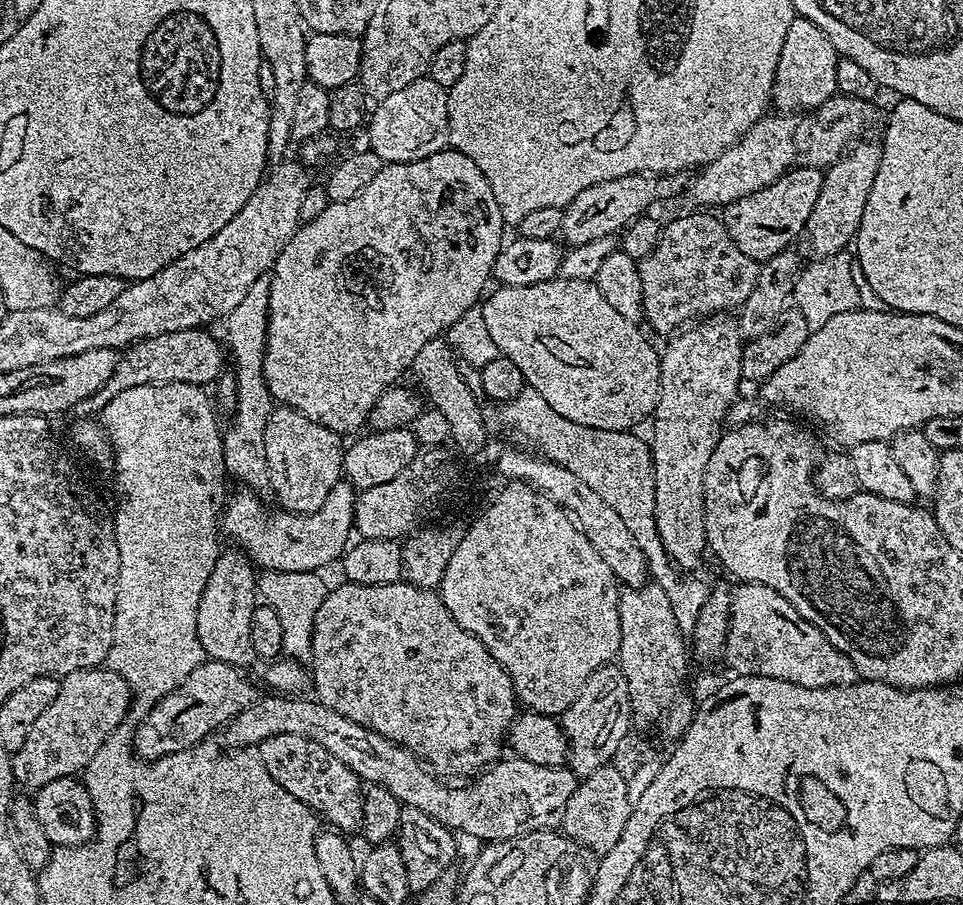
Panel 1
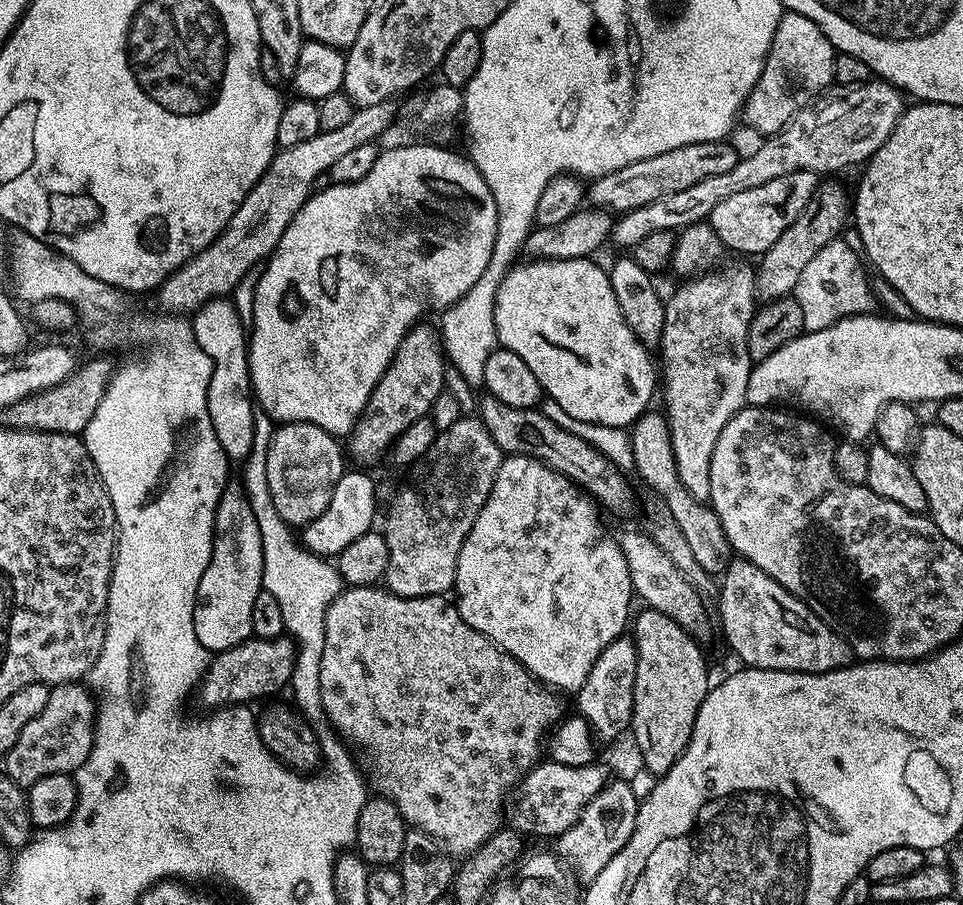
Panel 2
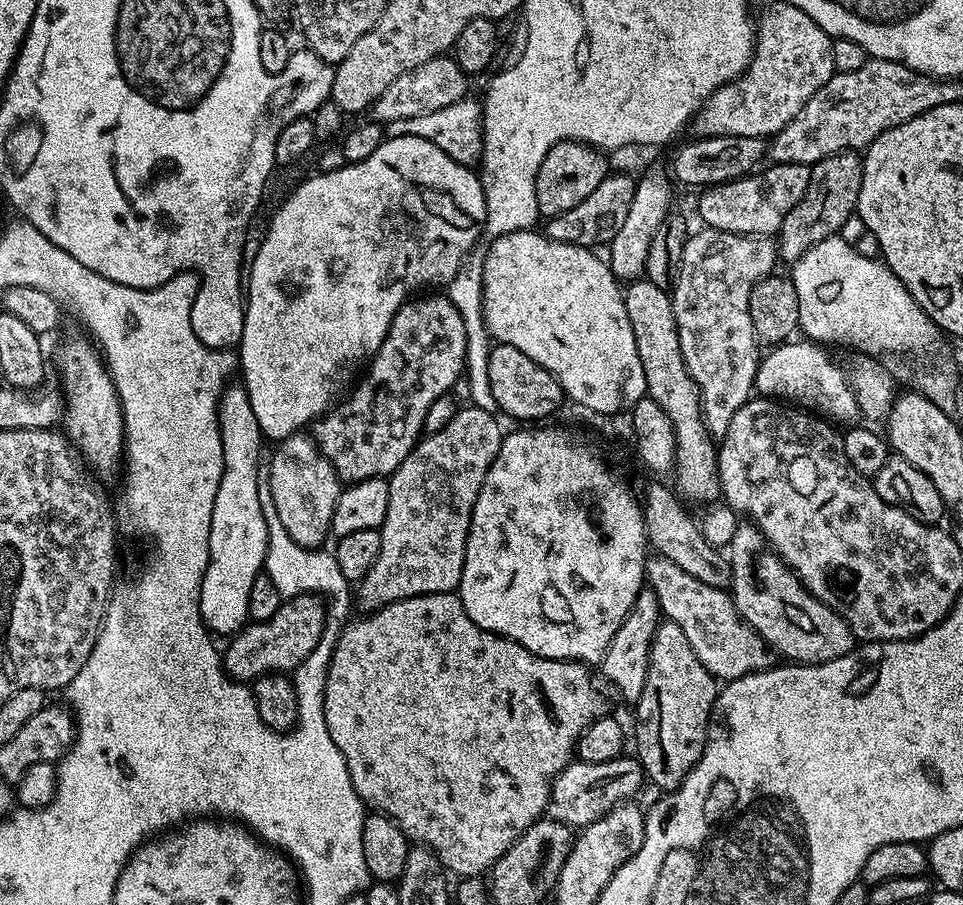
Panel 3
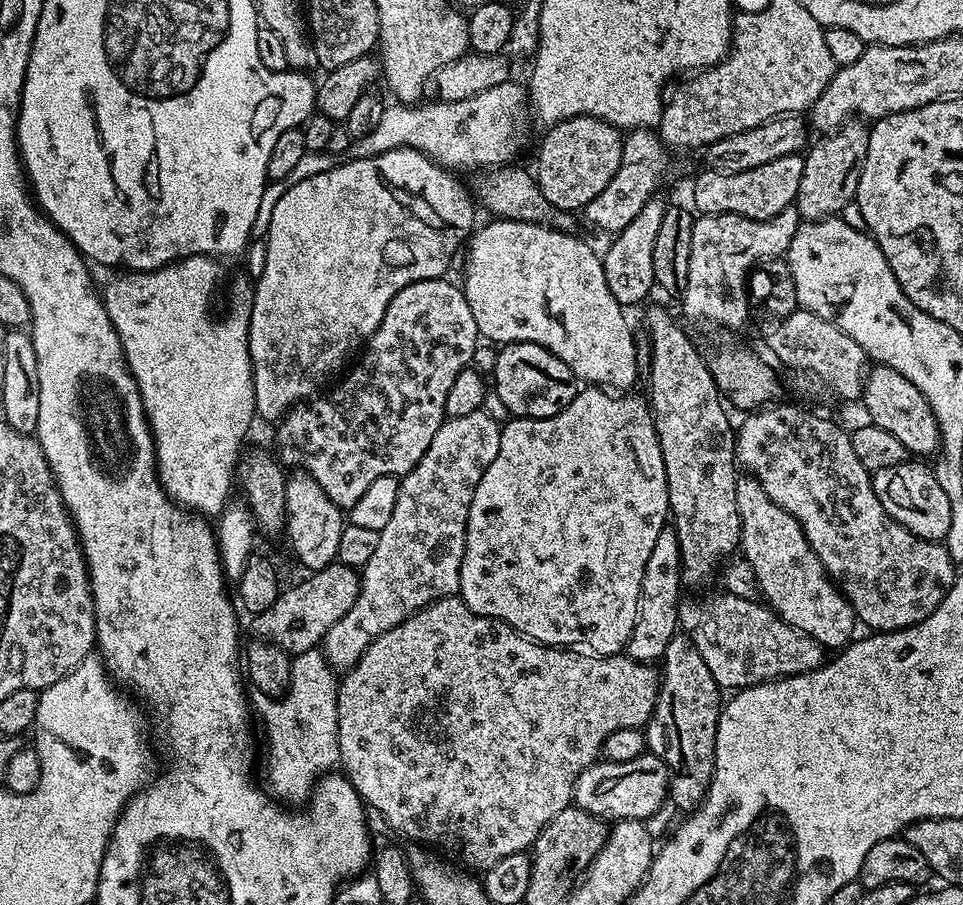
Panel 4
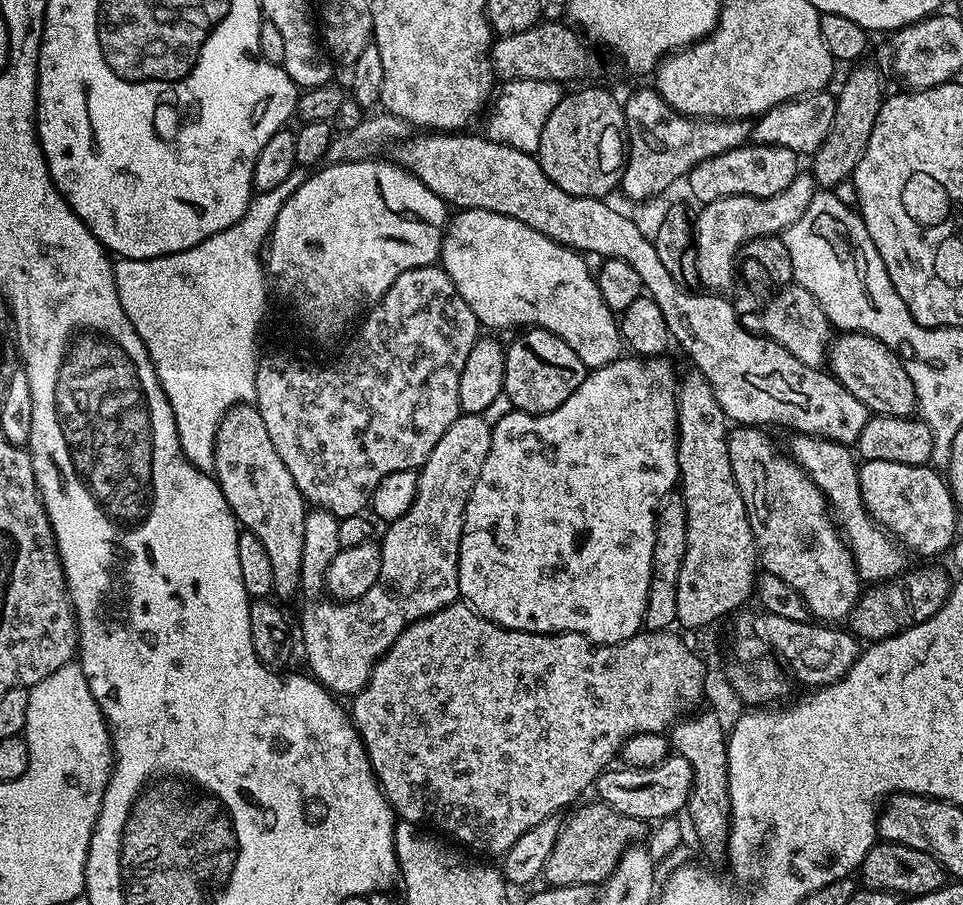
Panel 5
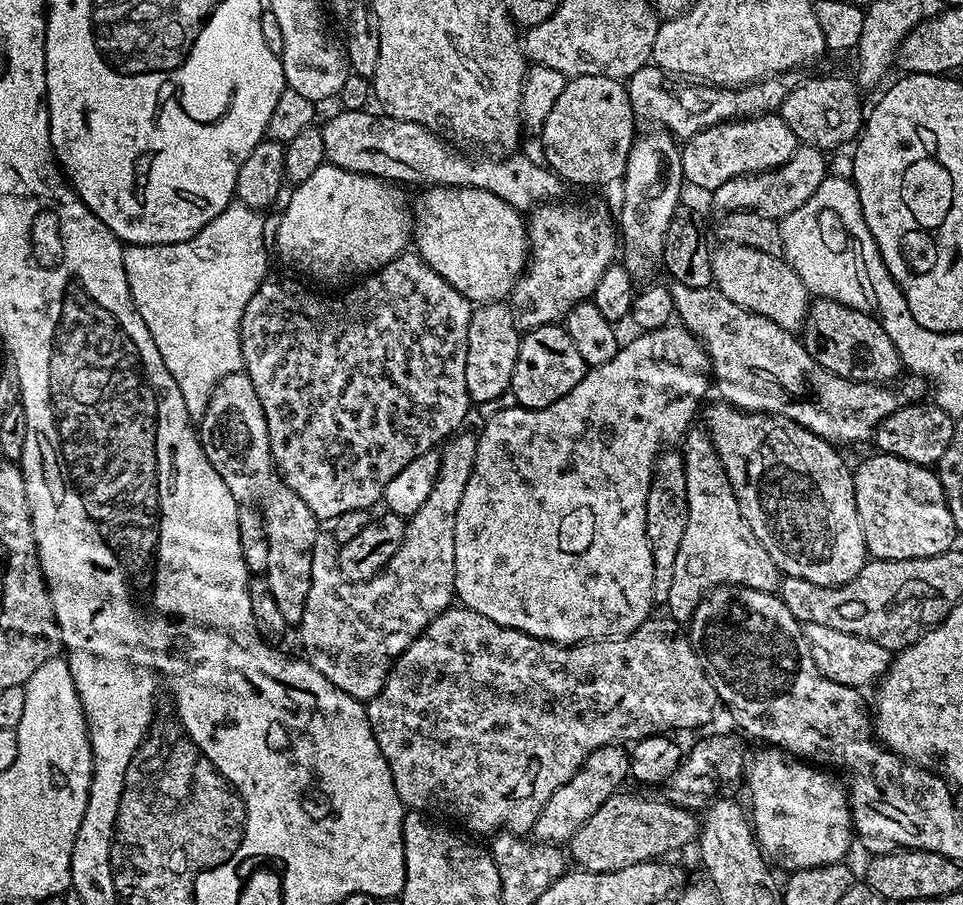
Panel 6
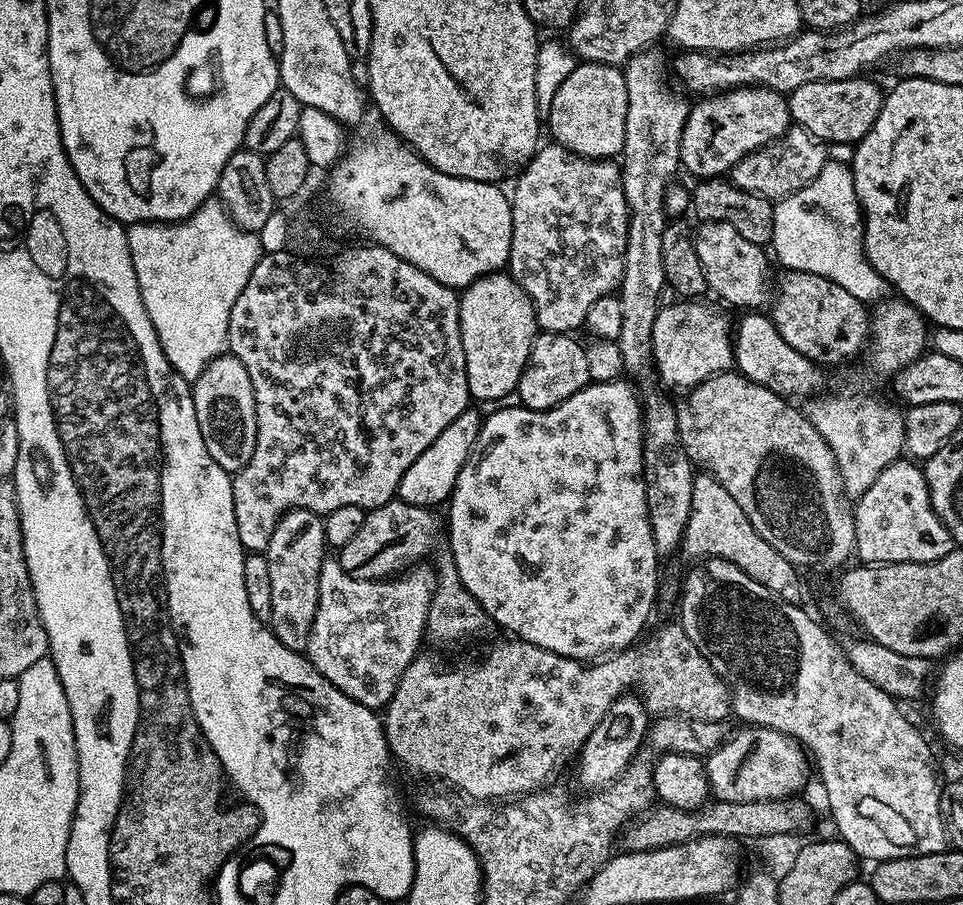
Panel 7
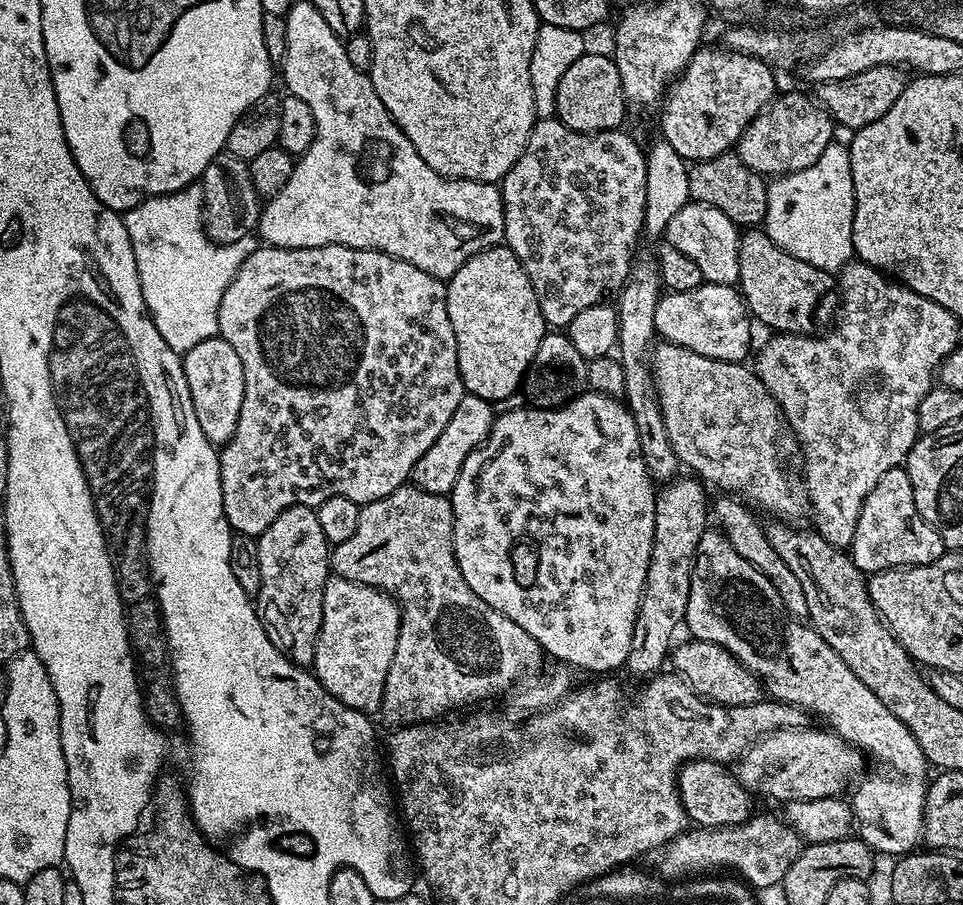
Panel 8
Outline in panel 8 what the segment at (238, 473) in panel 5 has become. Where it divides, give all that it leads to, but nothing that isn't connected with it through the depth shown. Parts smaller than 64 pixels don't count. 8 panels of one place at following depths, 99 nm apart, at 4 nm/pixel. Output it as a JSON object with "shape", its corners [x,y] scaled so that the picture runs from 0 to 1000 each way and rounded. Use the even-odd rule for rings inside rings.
{"shape":[[[227,369],[206,378],[206,382],[190,390],[189,397],[193,427],[197,431],[206,471],[210,471],[210,480],[214,480],[219,491],[232,493],[236,491],[241,477],[247,475],[247,460],[251,453],[253,434],[251,399],[247,397],[243,382],[239,382],[239,378],[232,376]],[[310,557],[289,568],[289,572],[285,572],[285,577],[280,577],[278,585],[268,593],[266,602],[268,630],[272,630],[272,643],[264,661],[266,678],[280,709],[285,709],[294,725],[301,727],[304,734],[323,735],[334,692],[334,656],[343,635],[343,603],[339,599],[339,590],[334,590],[334,581],[330,578],[327,565]]]}

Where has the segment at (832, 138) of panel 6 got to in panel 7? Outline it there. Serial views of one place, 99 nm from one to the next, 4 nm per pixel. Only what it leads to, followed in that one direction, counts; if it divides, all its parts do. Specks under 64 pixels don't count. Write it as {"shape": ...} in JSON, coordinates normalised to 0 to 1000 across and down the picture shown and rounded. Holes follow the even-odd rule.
{"shape":[[[886,86],[883,88],[850,88],[829,95],[818,106],[818,120],[823,134],[836,141],[861,161],[867,159],[888,160],[908,139],[918,116],[919,103],[906,88]]]}

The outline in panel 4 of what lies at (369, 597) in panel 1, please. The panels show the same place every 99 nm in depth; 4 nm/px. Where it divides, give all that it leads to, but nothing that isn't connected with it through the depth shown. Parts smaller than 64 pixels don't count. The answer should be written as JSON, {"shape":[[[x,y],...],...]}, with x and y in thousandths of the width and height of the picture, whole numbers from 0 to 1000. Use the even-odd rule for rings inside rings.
{"shape":[[[477,657],[461,659],[458,663],[450,663],[429,681],[422,682],[413,692],[401,696],[401,701],[388,705],[388,709],[384,709],[370,735],[356,744],[351,756],[349,808],[356,856],[361,859],[379,890],[387,898],[390,896],[409,918],[416,919],[422,927],[428,928],[424,930],[431,930],[436,935],[452,935],[454,938],[462,937],[463,940],[479,946],[483,950],[481,954],[490,961],[509,960],[526,945],[547,943],[562,917],[585,893],[595,887],[598,861],[624,839],[629,815],[633,815],[638,807],[668,806],[672,801],[685,766],[686,744],[677,738],[680,737],[676,733],[660,729],[651,723],[620,725],[590,714],[558,712],[557,708],[541,703],[521,685],[511,685],[508,681],[490,676]]]}

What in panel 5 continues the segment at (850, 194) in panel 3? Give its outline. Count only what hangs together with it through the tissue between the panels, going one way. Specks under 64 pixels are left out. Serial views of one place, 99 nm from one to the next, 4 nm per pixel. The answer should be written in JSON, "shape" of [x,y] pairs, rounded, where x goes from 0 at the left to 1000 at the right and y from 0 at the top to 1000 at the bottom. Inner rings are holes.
{"shape":[[[889,75],[876,88],[872,102],[867,103],[868,120],[866,135],[862,139],[862,148],[854,157],[854,161],[842,173],[841,189],[848,204],[856,210],[864,210],[876,198],[888,191],[891,179],[899,166],[899,157],[903,157],[903,144],[908,144],[908,135],[912,130],[912,122],[918,116],[920,101],[914,90],[914,80],[910,75]]]}

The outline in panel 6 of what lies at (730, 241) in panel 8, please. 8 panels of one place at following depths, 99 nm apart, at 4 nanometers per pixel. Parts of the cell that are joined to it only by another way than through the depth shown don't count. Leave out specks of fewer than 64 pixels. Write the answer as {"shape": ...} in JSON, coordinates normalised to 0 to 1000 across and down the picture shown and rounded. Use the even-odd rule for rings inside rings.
{"shape":[[[759,267],[749,269],[748,275],[739,278],[739,313],[758,334],[808,356],[812,365],[827,369],[834,364],[839,352],[841,324],[829,303],[809,283],[791,281],[779,272]]]}

